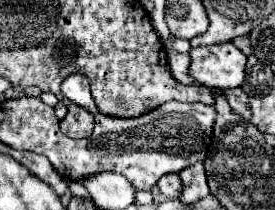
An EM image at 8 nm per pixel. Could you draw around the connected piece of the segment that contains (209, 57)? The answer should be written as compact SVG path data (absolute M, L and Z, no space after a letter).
M231 42L191 48L189 76L209 88L235 88L245 80L247 56Z

